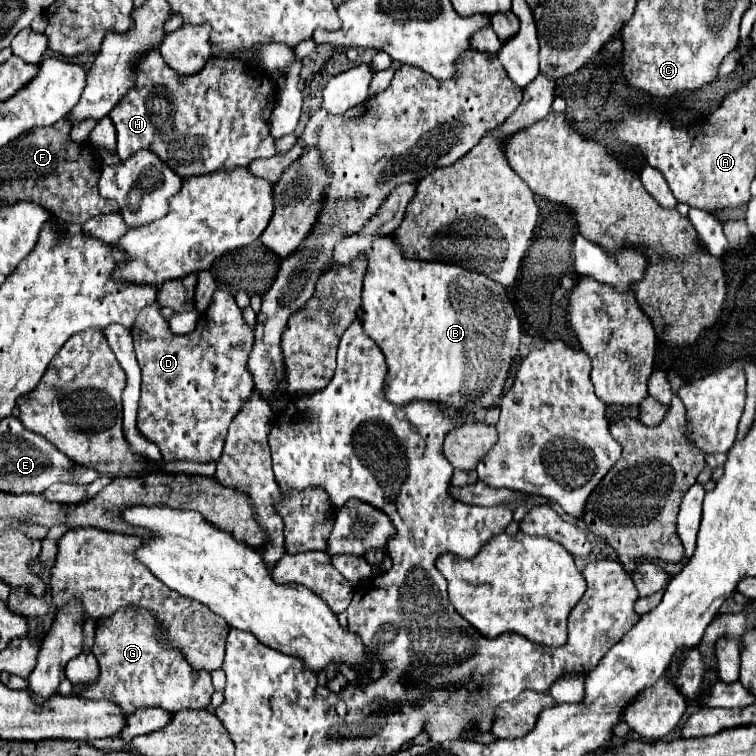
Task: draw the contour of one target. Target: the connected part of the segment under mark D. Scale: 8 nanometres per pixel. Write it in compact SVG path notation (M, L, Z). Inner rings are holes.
M217 289L213 293L209 309L199 317L193 333L181 337L169 329L167 319L161 315L161 305L153 303L141 309L135 325L131 327L131 335L143 377L137 417L137 429L141 435L159 445L165 461L187 459L217 463L223 453L229 421L233 421L233 417L239 413L253 389L253 377L249 377L247 367L249 349L253 345L253 329L245 323L235 297L223 289Z

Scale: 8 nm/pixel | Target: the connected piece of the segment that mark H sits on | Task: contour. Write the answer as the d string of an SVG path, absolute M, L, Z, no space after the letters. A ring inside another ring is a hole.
M157 49L149 51L137 65L137 81L133 91L129 91L125 99L109 113L117 129L117 155L121 159L129 159L137 149L151 149L183 179L215 173L219 169L247 167L259 157L277 155L275 139L269 133L269 117L277 95L275 83L267 73L259 71L259 75L251 75L245 67L247 63L239 57L213 55L199 73L181 77L165 65Z

